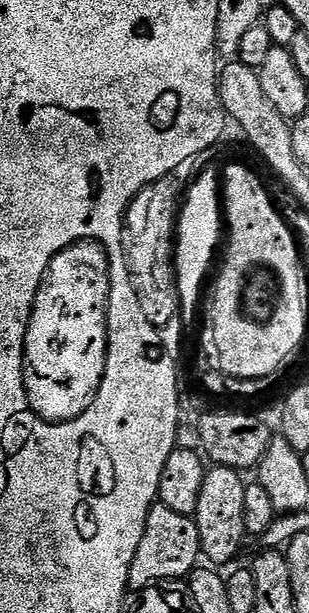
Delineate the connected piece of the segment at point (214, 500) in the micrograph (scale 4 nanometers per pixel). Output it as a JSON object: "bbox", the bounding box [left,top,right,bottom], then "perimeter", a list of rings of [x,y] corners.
{"bbox":[194,465,248,567],"perimeter":[[[223,465],[207,468],[204,487],[200,487],[200,503],[194,512],[194,522],[198,524],[201,556],[206,557],[211,566],[223,567],[242,549],[242,540],[248,534],[244,527],[244,491],[247,482],[242,481],[243,474],[237,469]]]}

